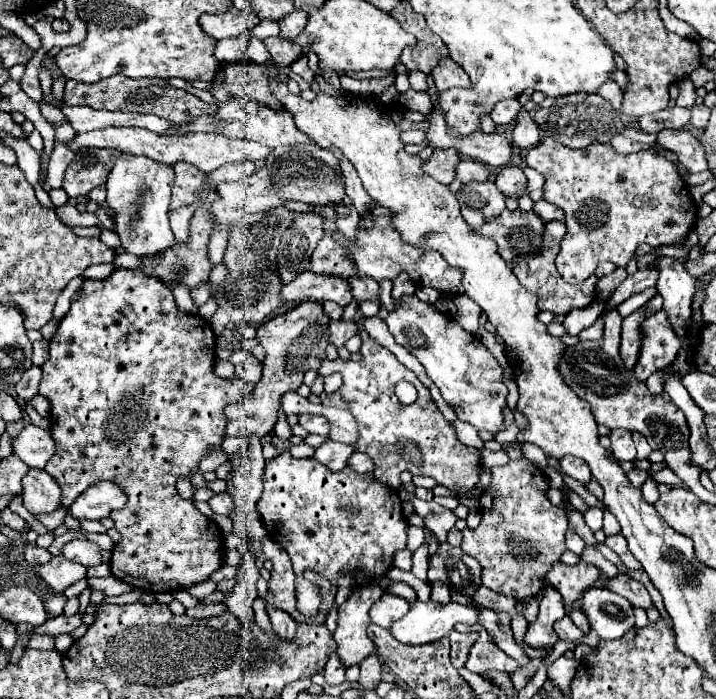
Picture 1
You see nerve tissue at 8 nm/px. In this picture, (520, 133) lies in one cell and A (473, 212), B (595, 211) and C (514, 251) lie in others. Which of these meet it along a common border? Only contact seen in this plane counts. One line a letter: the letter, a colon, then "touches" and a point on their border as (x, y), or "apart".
A: apart
B: touches (533, 145)
C: apart

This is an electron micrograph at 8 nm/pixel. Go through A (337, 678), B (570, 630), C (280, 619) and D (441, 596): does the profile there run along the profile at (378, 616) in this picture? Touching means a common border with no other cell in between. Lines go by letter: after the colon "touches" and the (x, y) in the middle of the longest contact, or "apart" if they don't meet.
A: apart
B: apart
C: apart
D: apart

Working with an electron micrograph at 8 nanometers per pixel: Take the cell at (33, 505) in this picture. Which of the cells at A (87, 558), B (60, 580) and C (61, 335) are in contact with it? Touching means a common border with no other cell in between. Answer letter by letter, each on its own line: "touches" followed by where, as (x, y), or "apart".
A: apart
B: apart
C: touches (57, 483)

